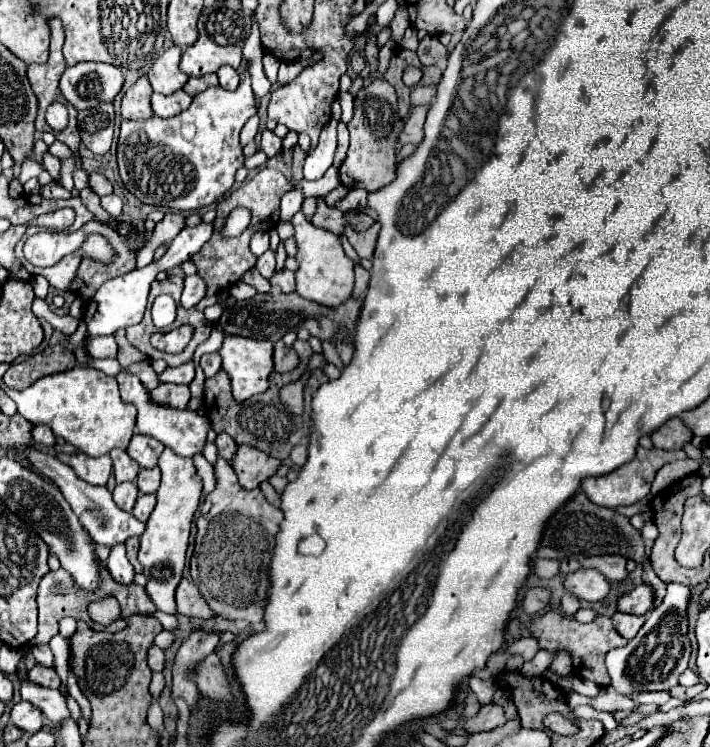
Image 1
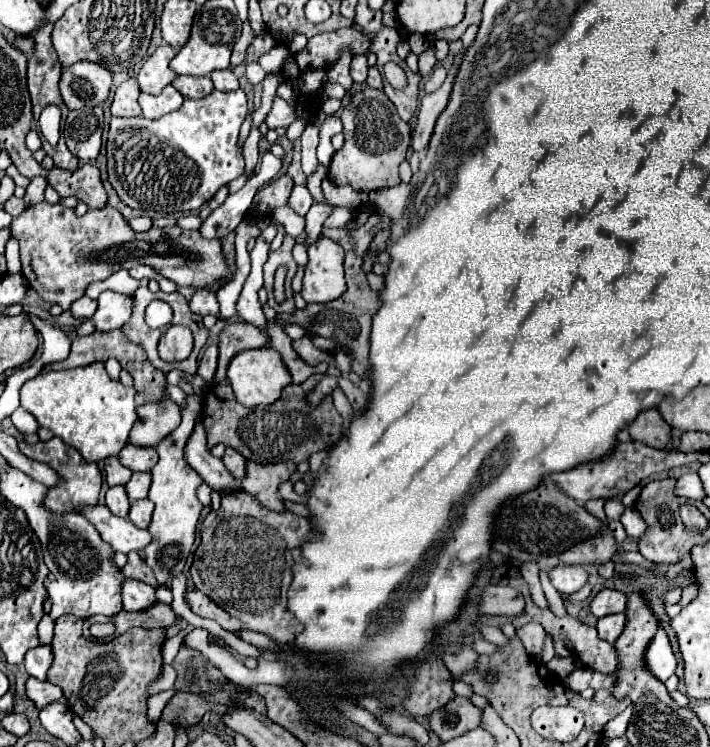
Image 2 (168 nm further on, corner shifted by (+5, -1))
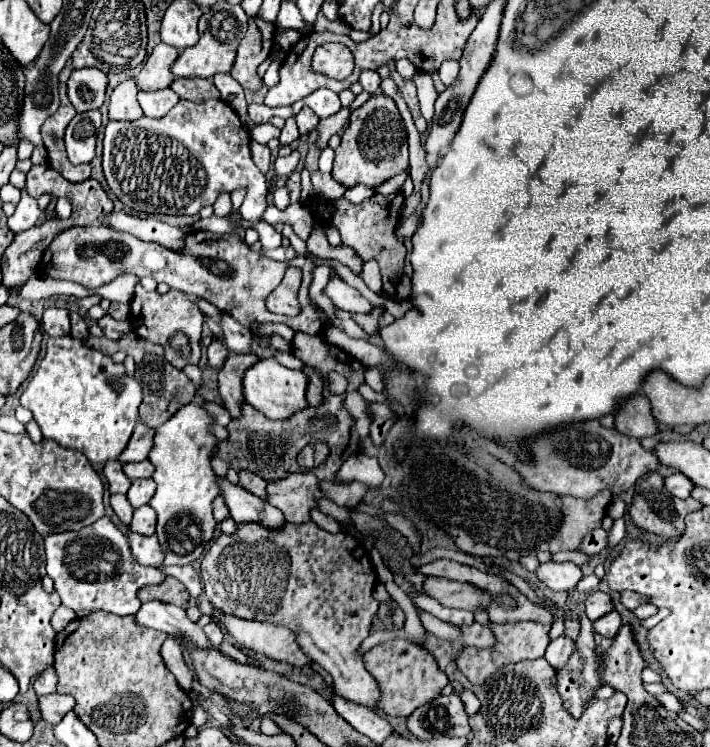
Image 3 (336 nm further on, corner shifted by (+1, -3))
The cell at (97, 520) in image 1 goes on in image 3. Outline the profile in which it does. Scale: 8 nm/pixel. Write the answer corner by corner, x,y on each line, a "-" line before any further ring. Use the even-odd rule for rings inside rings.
127,532
127,540
131,544
133,558
143,566
161,566
163,552
159,548
157,536
137,536
135,532

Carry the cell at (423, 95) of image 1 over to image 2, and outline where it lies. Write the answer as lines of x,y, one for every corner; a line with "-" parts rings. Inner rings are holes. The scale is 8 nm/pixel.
439,66
439,68
435,68
433,72
431,72
431,76
429,76
429,80
425,82
425,92
427,94
431,94
431,92
435,92
441,84
443,84
443,80
445,80
445,76
447,76
447,70
443,68
443,66

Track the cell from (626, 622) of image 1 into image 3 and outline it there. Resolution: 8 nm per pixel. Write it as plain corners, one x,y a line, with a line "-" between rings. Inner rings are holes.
613,610
613,612
605,614
605,616
601,616
597,622
593,622
593,628
601,636
605,636
605,638
615,638
617,632
619,632
619,628
621,628
621,616
619,616
619,612

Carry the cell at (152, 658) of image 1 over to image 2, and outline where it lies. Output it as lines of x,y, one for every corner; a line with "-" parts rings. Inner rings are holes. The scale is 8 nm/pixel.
165,664
163,670
161,670
161,674
151,682
151,686
149,686
149,696
173,689
175,686
175,678
177,678
177,674
175,674
173,666

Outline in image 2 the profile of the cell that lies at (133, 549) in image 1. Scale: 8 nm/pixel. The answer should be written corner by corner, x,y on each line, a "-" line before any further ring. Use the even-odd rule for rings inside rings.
129,554
127,556
127,566
123,568
123,574
127,578
133,578
133,580
141,580
145,584
151,584
151,586
159,586
159,582
155,580
155,574
153,570
139,558
139,554

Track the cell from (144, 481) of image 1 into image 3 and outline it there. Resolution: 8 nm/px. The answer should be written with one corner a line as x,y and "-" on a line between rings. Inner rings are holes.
141,478
141,480
133,480
131,488
127,492
127,498
131,502
133,508
139,508
143,504
149,504
149,500
155,494
155,482
153,478

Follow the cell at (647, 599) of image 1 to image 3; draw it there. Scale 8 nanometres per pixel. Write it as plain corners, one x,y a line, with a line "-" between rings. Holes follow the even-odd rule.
591,592
591,596
585,600
585,614
591,622
595,622
597,618
605,616
607,612
615,610
613,608
613,602
611,602
611,596
605,594
605,592

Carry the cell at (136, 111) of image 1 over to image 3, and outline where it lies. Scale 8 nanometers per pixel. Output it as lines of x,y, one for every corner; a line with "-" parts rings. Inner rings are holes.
133,78
121,82
109,98
109,118
111,120
137,120
143,116
137,104
137,84

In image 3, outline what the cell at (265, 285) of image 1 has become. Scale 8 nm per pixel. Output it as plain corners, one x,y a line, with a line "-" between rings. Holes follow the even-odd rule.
303,366
303,372
309,376
309,388
307,388
307,404
319,406
321,404
321,390
323,390
323,378
319,372
313,372
313,368

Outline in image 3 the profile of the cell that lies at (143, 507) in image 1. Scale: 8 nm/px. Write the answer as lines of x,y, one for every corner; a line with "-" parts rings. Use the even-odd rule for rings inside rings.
147,504
147,506
141,506
141,508
137,508
137,510
133,512
133,520
131,520
129,528
133,528
133,532
151,536
151,534
155,534
155,524
157,524
157,514
155,514
155,510

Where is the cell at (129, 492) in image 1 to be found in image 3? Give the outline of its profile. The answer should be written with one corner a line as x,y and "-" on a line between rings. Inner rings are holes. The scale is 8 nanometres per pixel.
111,494
111,508
115,510
115,514
119,516
119,520
123,524
129,524
131,522
133,506
129,504
129,500
127,500
125,494

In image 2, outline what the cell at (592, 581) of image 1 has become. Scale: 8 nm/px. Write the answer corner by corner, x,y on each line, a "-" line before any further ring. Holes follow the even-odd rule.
559,564
549,572
549,580
557,588
559,594
569,596
587,582
587,572
583,570
583,566

